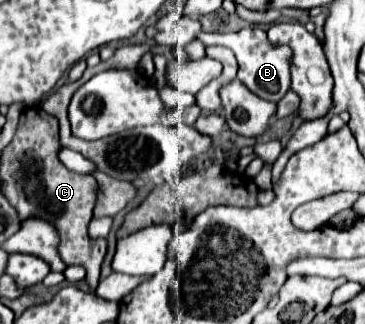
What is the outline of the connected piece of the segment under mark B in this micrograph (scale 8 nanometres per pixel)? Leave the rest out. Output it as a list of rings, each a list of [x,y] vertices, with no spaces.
[[[244,28],[244,30],[232,32],[232,34],[202,32],[198,36],[198,40],[202,40],[206,46],[220,44],[220,46],[230,48],[238,58],[238,78],[246,84],[248,90],[252,90],[262,100],[280,102],[284,98],[284,94],[290,90],[292,50],[288,50],[288,46],[274,46],[272,42],[268,42],[266,30],[262,30],[262,28]]]

